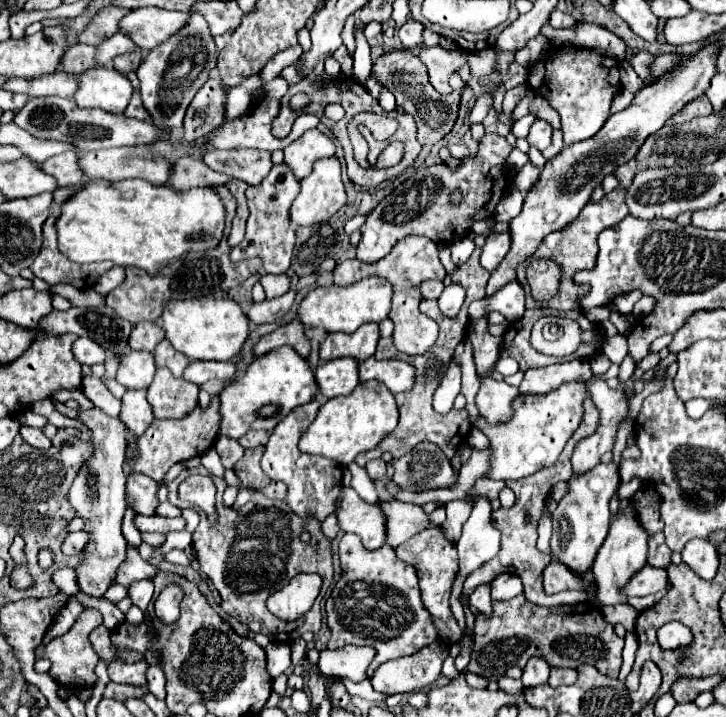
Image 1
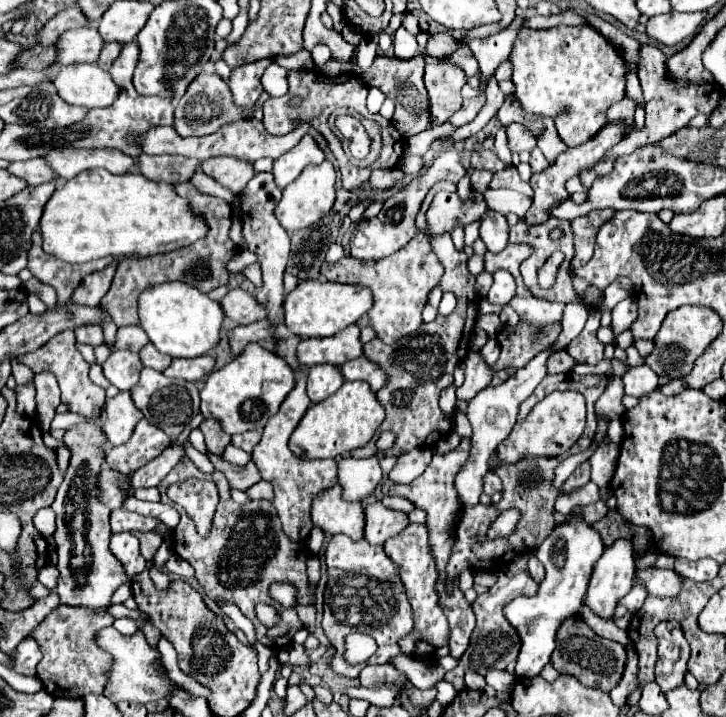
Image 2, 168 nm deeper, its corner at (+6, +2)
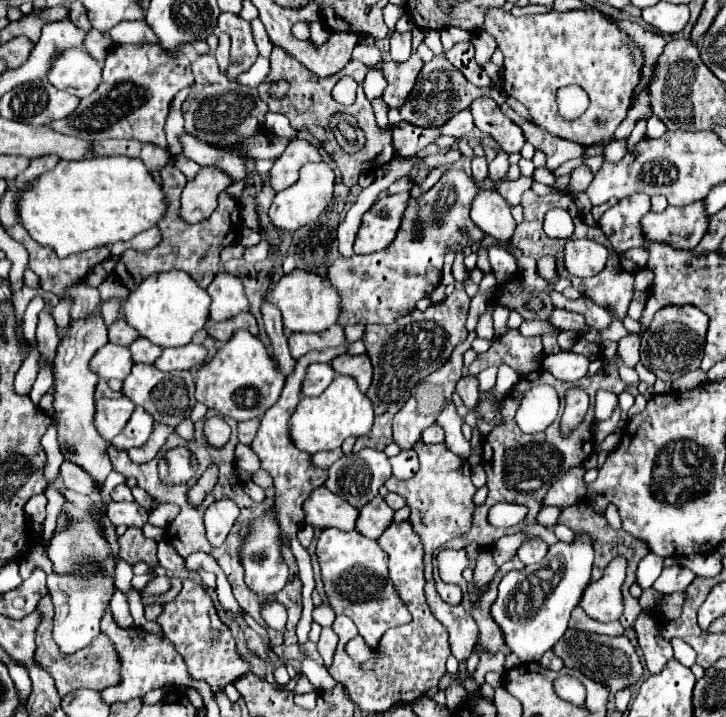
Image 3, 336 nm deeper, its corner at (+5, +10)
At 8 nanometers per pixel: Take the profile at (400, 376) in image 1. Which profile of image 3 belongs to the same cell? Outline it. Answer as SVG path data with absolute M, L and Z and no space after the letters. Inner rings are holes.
M339 355L331 361L331 367L339 375L349 375L357 381L357 387L365 393L371 385L373 367L367 355Z

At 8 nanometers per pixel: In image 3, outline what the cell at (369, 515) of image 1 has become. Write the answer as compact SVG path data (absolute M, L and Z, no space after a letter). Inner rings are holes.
M317 487L303 503L303 511L305 523L319 529L337 527L341 531L355 529L355 517L359 513L355 507L347 505L347 501L335 497L327 487Z

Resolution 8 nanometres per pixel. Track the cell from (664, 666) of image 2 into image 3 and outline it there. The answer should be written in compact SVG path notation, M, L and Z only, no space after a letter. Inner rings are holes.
M643 611L633 623L633 631L637 633L637 643L645 655L647 669L651 673L659 673L665 667L665 663L673 657L673 649L669 641L659 635L653 613Z

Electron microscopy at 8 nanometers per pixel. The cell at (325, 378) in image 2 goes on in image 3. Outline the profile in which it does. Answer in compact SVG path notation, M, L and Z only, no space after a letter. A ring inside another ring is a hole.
M313 363L307 367L307 375L301 385L301 393L307 397L317 397L331 385L333 377L335 377L335 371L331 369L329 363Z

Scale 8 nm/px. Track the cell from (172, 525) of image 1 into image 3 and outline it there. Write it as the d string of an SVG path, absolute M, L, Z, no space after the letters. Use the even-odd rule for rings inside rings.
M111 501L107 507L107 517L109 521L117 527L117 525L125 525L125 527L143 527L147 523L147 511L131 501L131 503L115 503Z

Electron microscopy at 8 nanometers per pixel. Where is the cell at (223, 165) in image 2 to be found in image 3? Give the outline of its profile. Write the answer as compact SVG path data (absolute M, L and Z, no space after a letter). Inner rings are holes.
M201 167L197 177L189 181L181 195L181 219L185 223L205 221L217 207L217 197L231 185L231 177L219 169Z

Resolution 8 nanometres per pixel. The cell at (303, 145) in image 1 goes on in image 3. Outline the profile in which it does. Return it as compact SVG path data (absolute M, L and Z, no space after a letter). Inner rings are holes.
M295 139L287 145L283 155L275 161L269 173L269 183L275 191L283 191L299 179L299 169L305 163L319 163L319 161L321 161L321 155L309 141Z

